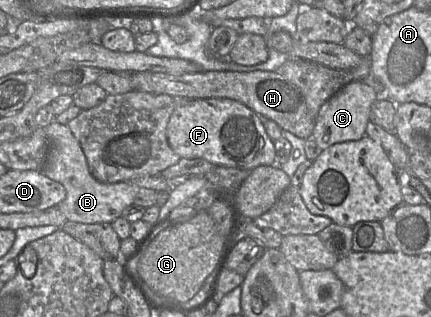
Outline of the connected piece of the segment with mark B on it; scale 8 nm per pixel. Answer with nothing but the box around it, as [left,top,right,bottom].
[41,121,140,223]

